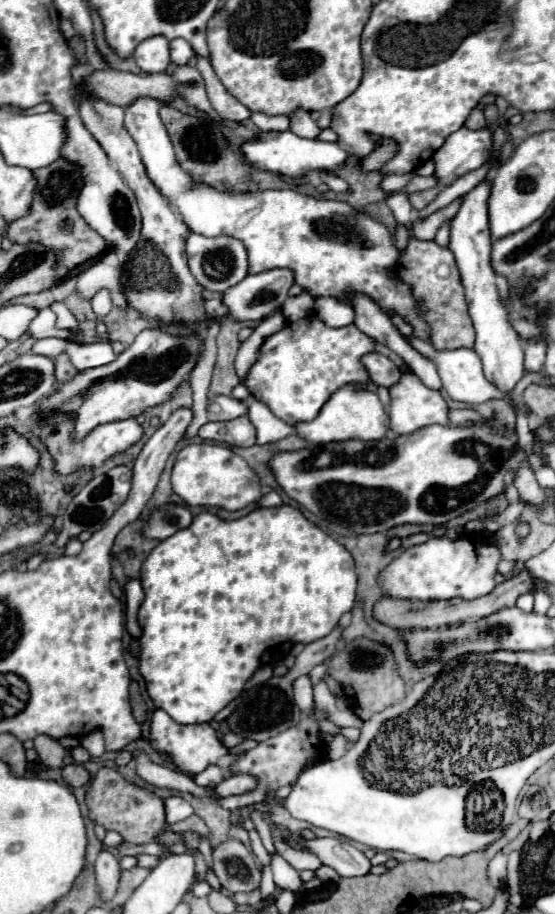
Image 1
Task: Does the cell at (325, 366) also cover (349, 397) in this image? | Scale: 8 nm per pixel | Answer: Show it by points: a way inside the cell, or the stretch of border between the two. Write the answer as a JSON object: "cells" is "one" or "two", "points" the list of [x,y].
{"cells":"two","points":[[315,418],[321,412],[321,408],[325,406],[329,398],[338,389],[345,386],[353,386],[353,388],[357,388],[360,391],[367,389]]}

